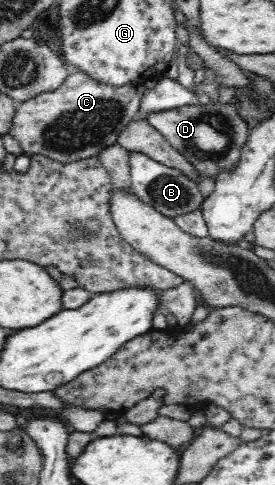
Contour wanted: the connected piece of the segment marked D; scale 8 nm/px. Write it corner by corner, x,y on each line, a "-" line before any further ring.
208,100
184,105
173,110
152,112
145,120
174,148
188,159
202,175
216,178
225,169
232,169
248,141
249,126
230,103
213,104

